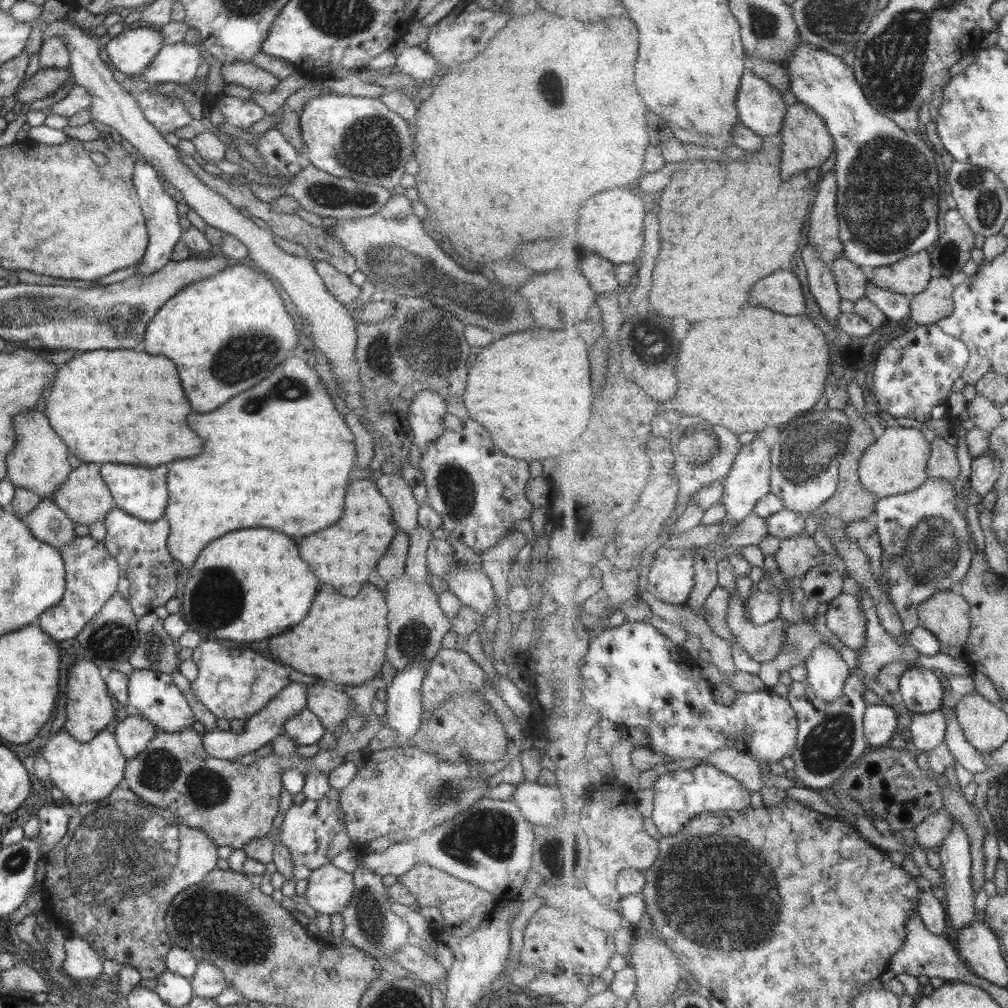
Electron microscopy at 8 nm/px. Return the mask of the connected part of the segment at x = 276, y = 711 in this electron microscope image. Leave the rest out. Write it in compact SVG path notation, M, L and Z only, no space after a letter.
M297 681L290 683L282 688L276 698L269 701L259 712L250 716L244 722L244 728L241 733L229 731L220 731L215 729L205 731L202 736L202 747L207 756L214 757L218 760L237 761L237 758L245 754L253 753L257 748L265 746L267 742L283 732L283 725L292 714L297 714L306 708L306 684Z

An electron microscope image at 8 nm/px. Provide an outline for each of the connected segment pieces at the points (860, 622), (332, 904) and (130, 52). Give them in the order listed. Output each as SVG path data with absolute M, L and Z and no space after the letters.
M843 593L828 603L825 621L830 632L857 654L866 647L867 619L857 595Z
M329 863L312 870L306 879L306 890L301 898L316 914L341 914L349 904L354 887L351 873Z
M136 24L106 38L105 54L118 72L126 75L140 73L163 46L159 32Z

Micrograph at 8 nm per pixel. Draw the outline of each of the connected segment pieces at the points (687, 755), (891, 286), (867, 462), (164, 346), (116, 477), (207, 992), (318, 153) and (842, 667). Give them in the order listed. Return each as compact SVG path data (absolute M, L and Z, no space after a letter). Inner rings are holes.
M627 620L622 625L603 631L592 639L590 651L587 651L586 658L581 663L584 694L582 706L598 712L601 720L606 718L617 722L622 728L641 727L649 741L649 749L659 753L659 756L672 758L656 768L660 775L675 772L679 768L709 764L707 758L716 750L724 748L740 750L750 755L755 762L771 764L791 758L798 747L798 713L787 697L779 696L770 689L750 693L738 692L732 706L718 704L713 698L715 684L701 674L698 659L693 659L683 646L671 642L647 621ZM669 718L685 718L689 724L683 730L697 732L659 732L658 730L671 730L675 726L669 724Z
M928 250L906 256L902 261L886 267L871 268L869 273L871 281L875 286L879 286L879 289L891 290L891 292L909 297L926 292L927 288L930 287L932 278L937 275Z
M895 424L886 426L886 431L870 446L862 456L858 473L867 489L880 499L906 492L913 492L926 483L932 443L916 427L903 428Z
M245 263L226 266L211 278L192 282L181 288L151 317L144 332L143 348L147 354L161 354L177 366L183 392L191 408L199 414L211 412L231 396L251 388L255 380L267 378L298 344L296 318L286 313L283 300L265 274L255 273Z
M101 464L100 468L101 478L107 485L118 509L142 521L153 522L163 518L168 493L165 482L165 472L167 472L165 466L139 468L139 466L131 466L131 464Z
M198 960L195 972L190 979L190 985L195 996L213 999L226 988L223 973L211 963Z
M319 93L303 103L298 125L301 135L301 146L298 154L302 161L322 170L335 178L348 178L363 184L375 184L392 191L405 176L405 163L411 156L413 138L407 123L396 113L386 108L379 98L363 98L359 96L335 93Z
M823 643L804 664L807 665L808 671L806 680L823 700L831 702L843 696L850 671L837 648Z

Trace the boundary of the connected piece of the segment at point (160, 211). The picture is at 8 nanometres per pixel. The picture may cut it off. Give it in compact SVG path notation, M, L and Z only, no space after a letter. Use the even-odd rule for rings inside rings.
M136 159L134 171L132 172L132 183L135 187L135 192L138 194L138 204L145 218L145 226L147 228L148 243L141 257L141 260L135 265L134 276L149 277L151 273L157 272L170 261L171 253L175 248L175 244L180 239L181 226L175 211L176 202L163 190L163 185L159 183L156 172L140 160Z

